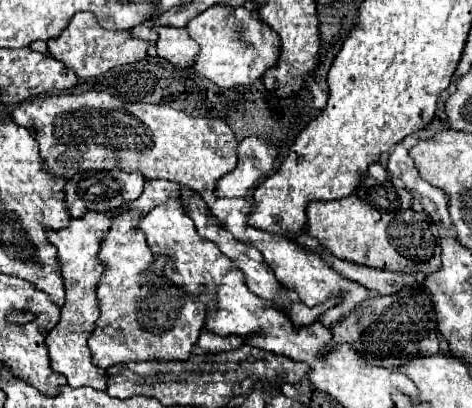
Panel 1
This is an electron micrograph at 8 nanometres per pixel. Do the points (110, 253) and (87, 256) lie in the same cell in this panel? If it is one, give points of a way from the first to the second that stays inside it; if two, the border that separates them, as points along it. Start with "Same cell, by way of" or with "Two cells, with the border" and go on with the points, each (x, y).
Two cells, with the border (100, 283), (106, 270), (105, 263), (99, 256), (101, 242), (103, 242), (105, 234), (112, 226)

